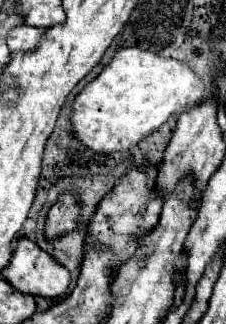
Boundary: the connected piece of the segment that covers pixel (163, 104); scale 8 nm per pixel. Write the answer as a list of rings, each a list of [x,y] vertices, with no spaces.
[[[141,48],[115,52],[103,72],[71,102],[73,136],[93,152],[123,152],[167,122],[171,114],[191,110],[203,100],[201,78],[183,62],[155,56]]]

